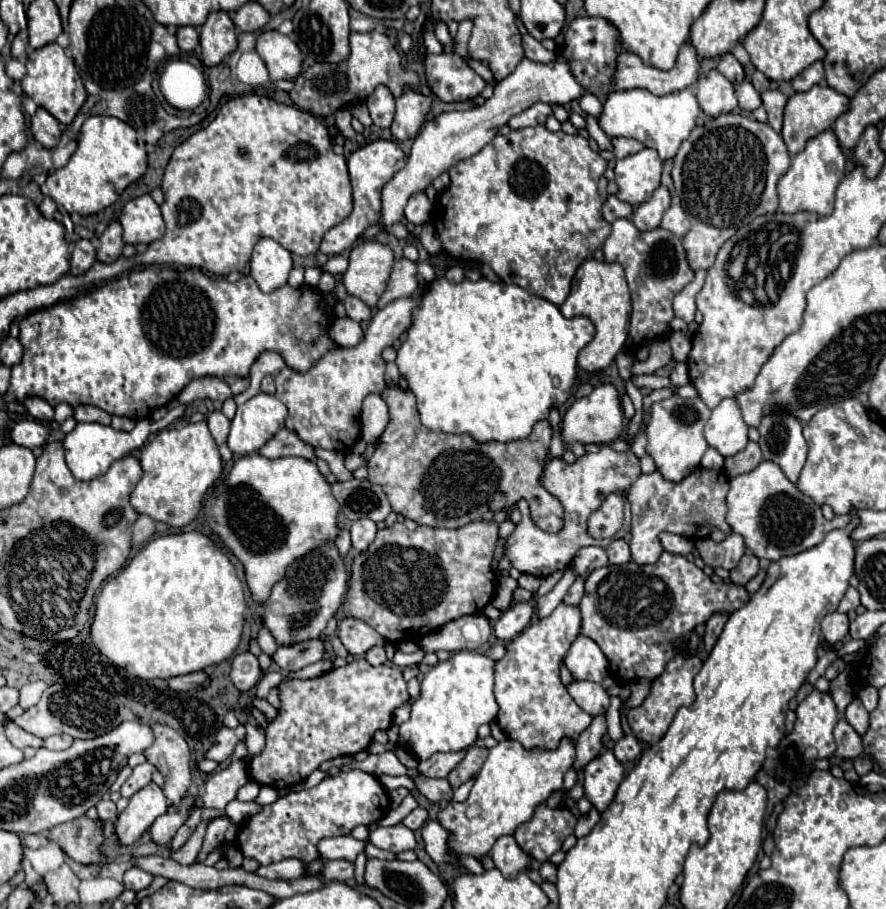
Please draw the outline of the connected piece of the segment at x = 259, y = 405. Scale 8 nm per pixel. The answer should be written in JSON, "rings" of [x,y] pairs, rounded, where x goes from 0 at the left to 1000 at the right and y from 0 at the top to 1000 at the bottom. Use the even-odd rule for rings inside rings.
{"rings":[[[289,433],[273,447],[262,462],[257,491],[266,502],[291,497],[314,473],[321,471],[323,447],[307,433]]]}

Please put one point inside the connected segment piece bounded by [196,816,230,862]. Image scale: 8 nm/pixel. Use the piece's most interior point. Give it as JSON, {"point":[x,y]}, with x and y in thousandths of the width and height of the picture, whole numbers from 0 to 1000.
{"point":[242,919]}

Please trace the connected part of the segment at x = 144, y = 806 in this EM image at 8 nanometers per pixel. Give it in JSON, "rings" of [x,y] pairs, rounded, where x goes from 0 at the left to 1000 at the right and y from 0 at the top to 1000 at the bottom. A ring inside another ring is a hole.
{"rings":[[[169,860],[165,867],[156,869],[147,878],[142,891],[131,902],[131,915],[135,920],[135,926],[138,928],[153,926],[178,898],[187,895],[187,891],[190,880],[178,862]]]}

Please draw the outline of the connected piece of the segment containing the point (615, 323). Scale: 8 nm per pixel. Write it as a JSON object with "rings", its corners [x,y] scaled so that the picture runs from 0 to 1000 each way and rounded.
{"rings":[[[670,284],[659,286],[655,290],[655,295],[646,308],[646,319],[639,328],[639,332],[632,337],[632,343],[639,350],[648,350],[648,348],[666,350],[668,356],[673,359],[670,374],[652,389],[652,403],[657,407],[661,407],[661,409],[682,407],[695,394],[695,389],[702,385],[702,381],[709,372],[711,339],[713,339],[713,330],[711,330],[711,321],[709,321],[702,290],[675,288]]]}

